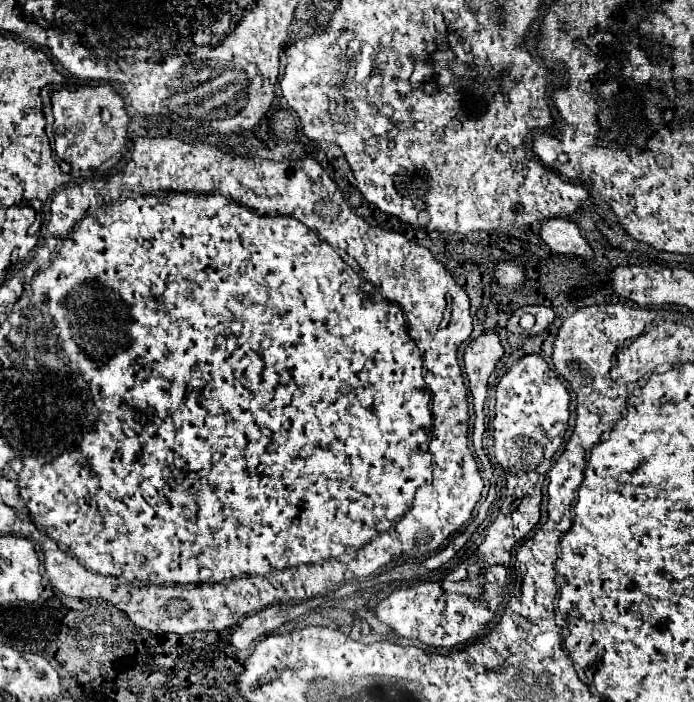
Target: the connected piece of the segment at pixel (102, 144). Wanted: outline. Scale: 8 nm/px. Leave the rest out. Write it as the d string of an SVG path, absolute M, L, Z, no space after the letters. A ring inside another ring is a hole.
M107 84L96 86L83 85L73 88L73 90L67 88L53 90L50 91L49 95L51 99L51 110L53 110L53 116L55 116L53 128L55 128L55 130L61 128L61 134L55 134L55 152L57 152L57 156L59 156L63 162L67 162L67 164L71 166L71 172L88 176L91 170L97 169L104 162L107 162L113 154L123 154L126 152L127 148L125 142L129 116L127 116L123 98L117 96L111 86L107 86Z

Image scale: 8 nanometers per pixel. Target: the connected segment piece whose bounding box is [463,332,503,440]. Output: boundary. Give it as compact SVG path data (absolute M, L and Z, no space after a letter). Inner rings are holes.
M483 332L481 336L473 338L463 354L465 372L469 378L469 390L473 394L473 406L475 406L475 424L473 424L475 440L485 438L483 402L487 396L487 380L501 356L503 356L503 346L495 332Z

